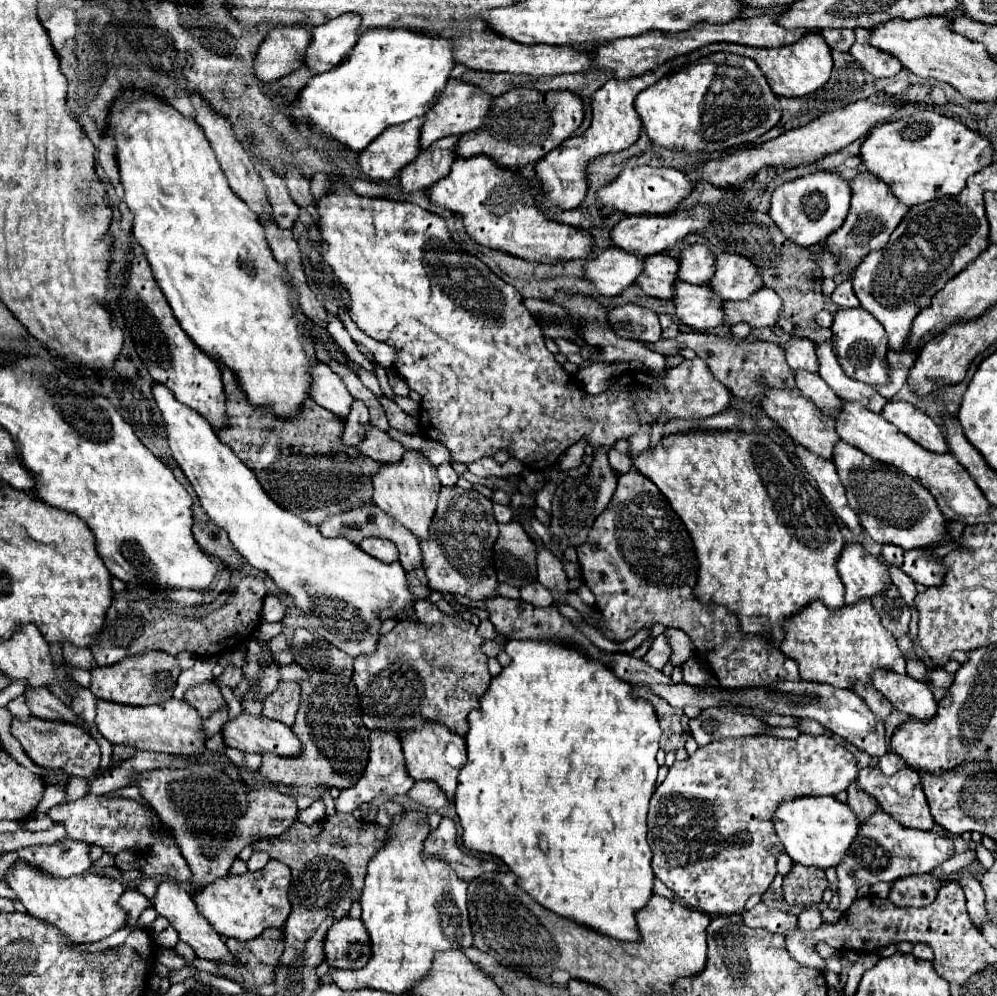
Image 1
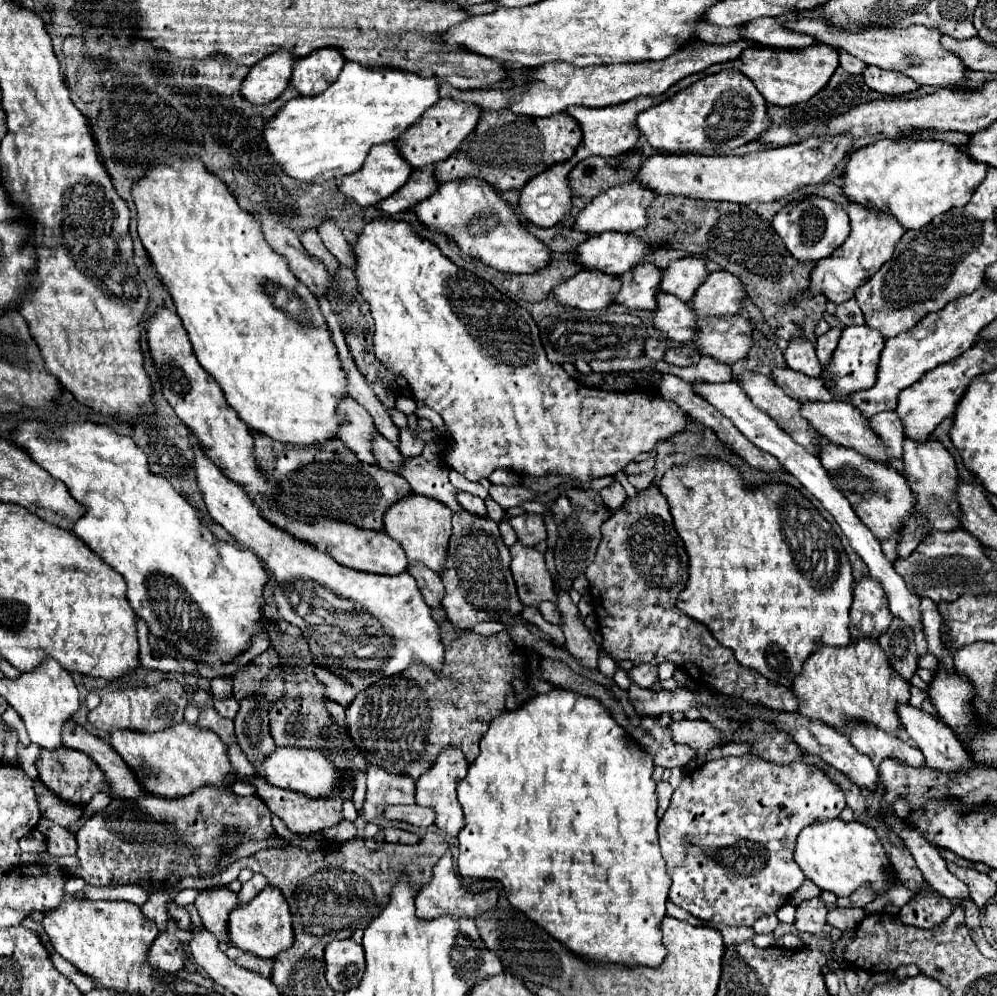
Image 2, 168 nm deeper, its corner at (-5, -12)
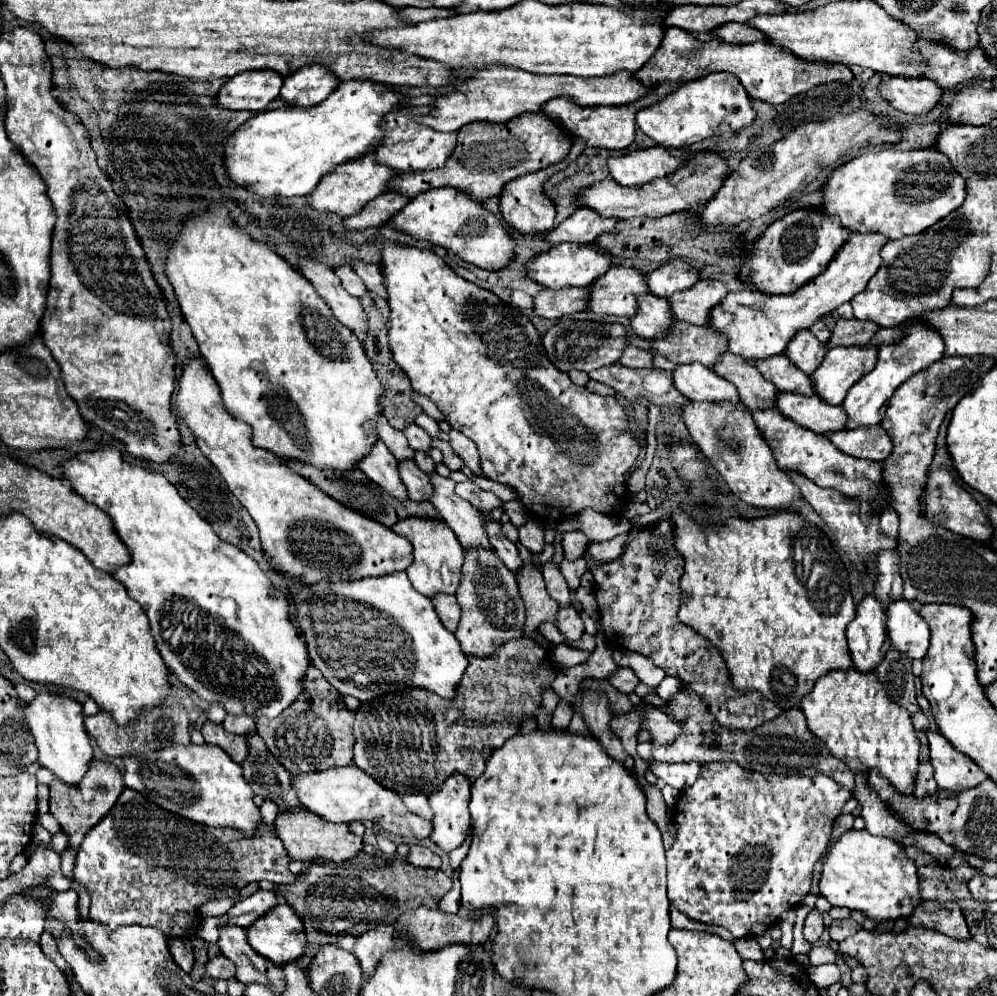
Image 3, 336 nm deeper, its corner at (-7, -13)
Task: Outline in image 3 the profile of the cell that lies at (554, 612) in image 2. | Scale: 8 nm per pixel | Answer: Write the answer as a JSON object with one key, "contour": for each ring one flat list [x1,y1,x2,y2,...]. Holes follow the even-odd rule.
{"contour":[[559,606,555,624,561,630,561,634,571,642,579,640,583,634,583,622,579,618,579,612,573,606]]}

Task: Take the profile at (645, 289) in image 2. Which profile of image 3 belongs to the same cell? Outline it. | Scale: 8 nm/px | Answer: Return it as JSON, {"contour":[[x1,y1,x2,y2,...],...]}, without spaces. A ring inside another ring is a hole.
{"contour":[[613,266,609,274,601,276,597,282,589,286,591,296,589,296,589,306,587,310,593,310,597,314,615,314,615,316,627,316,631,318,639,310,639,294,647,294,647,276,639,272,633,266]]}

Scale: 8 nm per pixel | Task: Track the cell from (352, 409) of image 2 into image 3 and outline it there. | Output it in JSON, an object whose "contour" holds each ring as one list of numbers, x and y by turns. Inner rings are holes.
{"contour":[[375,440,369,454,365,454,357,466,379,486,383,486,385,490,389,490,395,498,405,500,407,498,407,490,397,474,397,460,393,458,393,454,389,452,389,448,381,442]]}

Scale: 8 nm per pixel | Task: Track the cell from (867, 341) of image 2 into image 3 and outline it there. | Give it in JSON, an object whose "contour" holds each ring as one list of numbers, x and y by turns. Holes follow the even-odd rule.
{"contour":[[837,346,831,348,821,366,811,376,813,386,829,404,841,404,847,390,875,368,877,346]]}

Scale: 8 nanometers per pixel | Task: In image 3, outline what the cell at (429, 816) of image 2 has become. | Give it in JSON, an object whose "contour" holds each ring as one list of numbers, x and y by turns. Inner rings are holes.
{"contour":[[355,764,349,766,333,766,319,772,301,772,291,776,291,788,297,794,299,802,323,816,329,822,353,822,353,820,373,820,383,826,385,832,409,838,427,838,431,834,431,822,409,812,407,806,401,802,397,792,385,790,381,784,373,782,369,774,359,770]]}

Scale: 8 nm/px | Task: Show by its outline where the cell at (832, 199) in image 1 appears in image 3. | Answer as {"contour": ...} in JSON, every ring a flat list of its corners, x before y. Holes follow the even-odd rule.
{"contour":[[803,208,785,214,775,220,763,236,757,240,757,250,753,250,753,258,739,268,739,278,745,270,753,270,753,286,765,294,791,294,817,274,825,270,825,266,833,260,837,250,849,238,849,230,841,226,841,222,833,216,827,216,819,208]]}

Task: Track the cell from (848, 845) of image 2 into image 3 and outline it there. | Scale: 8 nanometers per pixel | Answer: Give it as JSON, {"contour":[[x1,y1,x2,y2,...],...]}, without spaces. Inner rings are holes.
{"contour":[[851,828,829,846,821,864,819,890,833,906,861,910,869,918,883,922,909,916,913,908,921,904,917,868,903,852,903,846,891,838,881,838,869,834,867,830]]}

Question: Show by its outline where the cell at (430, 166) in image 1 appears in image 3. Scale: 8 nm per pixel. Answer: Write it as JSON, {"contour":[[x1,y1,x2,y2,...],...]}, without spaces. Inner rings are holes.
{"contour":[[385,192,371,200,359,214,345,218,345,228,347,230,365,230,369,226,381,226,389,218,393,218,411,198,399,192]]}

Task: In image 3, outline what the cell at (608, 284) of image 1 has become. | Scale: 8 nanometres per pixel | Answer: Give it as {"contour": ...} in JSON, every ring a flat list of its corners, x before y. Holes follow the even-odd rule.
{"contour":[[543,288,541,292,535,294,535,314,543,318,561,318,573,312,581,312,589,304,589,288,559,288,559,290,549,290]]}

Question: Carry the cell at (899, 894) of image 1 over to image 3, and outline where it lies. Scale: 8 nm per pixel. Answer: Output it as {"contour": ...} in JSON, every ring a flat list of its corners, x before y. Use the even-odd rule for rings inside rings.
{"contour":[[923,900,921,906,917,906,911,916,907,916,907,922,913,926,937,930,951,938,969,938,969,928,957,902,951,902,951,906,947,906,945,902]]}

